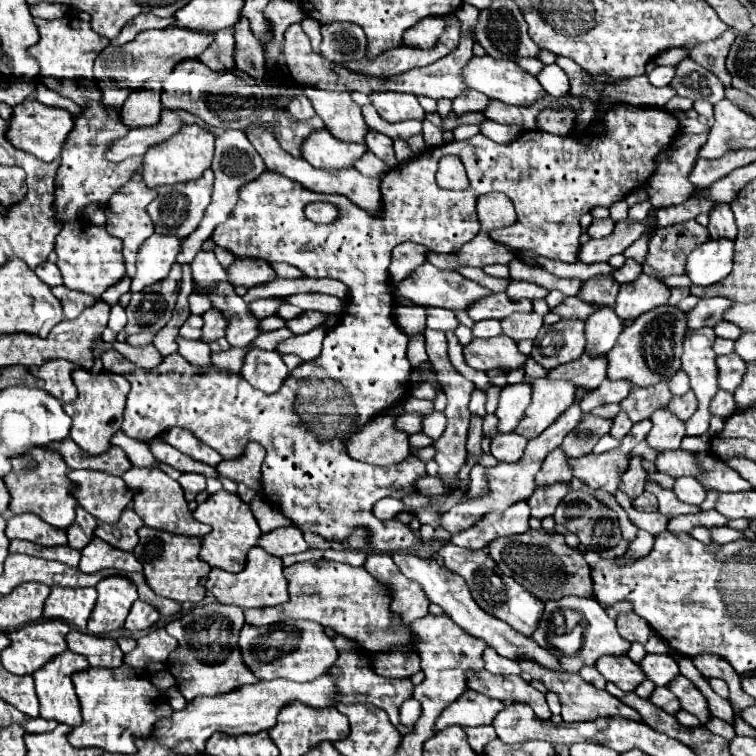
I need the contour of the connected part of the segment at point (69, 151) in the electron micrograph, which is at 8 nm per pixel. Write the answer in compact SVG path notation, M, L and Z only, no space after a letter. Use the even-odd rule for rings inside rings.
M88 103L88 107L76 117L76 127L64 145L62 165L56 175L56 209L64 223L72 217L80 217L88 203L108 203L108 199L128 183L136 171L140 171L142 157L128 157L122 163L110 163L104 159L104 151L110 147L110 141L116 141L126 133L128 127L122 123L120 111L108 111L98 103Z

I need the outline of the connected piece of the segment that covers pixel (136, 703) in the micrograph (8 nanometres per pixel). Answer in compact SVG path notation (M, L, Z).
M120 665L118 669L112 671L104 667L90 667L86 671L74 673L72 683L76 687L76 695L82 705L84 723L70 733L68 741L78 749L98 747L108 753L136 753L134 741L138 737L148 737L156 721L172 713L164 697L162 697L162 713L160 713L158 689L152 685L146 673L128 665Z

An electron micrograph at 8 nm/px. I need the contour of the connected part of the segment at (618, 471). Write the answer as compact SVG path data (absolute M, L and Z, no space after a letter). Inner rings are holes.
M652 421L636 423L630 433L622 439L622 445L618 449L606 451L606 453L588 453L578 459L568 459L568 465L572 467L572 475L580 479L584 485L596 491L604 491L614 495L616 487L620 483L620 475L624 473L624 467L628 467L628 453L644 441L644 435L648 435L652 427Z

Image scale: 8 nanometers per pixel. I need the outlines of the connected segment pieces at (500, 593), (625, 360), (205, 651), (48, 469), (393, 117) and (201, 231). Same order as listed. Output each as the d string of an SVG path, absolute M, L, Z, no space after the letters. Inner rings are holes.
M452 543L444 545L438 555L444 559L444 565L450 569L450 571L456 571L458 575L462 575L470 587L470 593L474 597L474 601L490 615L506 621L512 629L516 629L518 633L530 637L536 627L538 627L538 621L542 617L542 611L544 611L544 603L534 597L530 591L526 591L520 583L516 583L512 577L504 575L498 571L498 565L494 563L494 559L488 555L486 549L480 549L480 551L468 551L468 549L462 549L462 547L456 547Z
M656 307L630 323L620 333L616 347L608 351L608 371L610 381L630 381L638 387L650 387L664 379L670 379L680 369L680 351L686 337L686 313L678 307Z
M222 603L196 607L166 625L166 631L178 641L178 649L168 657L168 669L176 673L176 685L186 701L192 701L198 695L230 693L242 685L256 683L248 667L240 663L240 647L236 647L242 625L244 613L240 611L240 607L224 607Z
M32 447L24 455L12 457L12 471L6 473L2 479L8 487L10 493L10 511L14 515L18 513L34 513L42 521L50 523L52 527L58 529L68 529L74 519L74 509L76 501L72 499L72 483L68 483L68 467L60 455L54 451L48 451L44 447Z
M394 91L374 92L370 95L372 105L386 121L406 121L406 119L424 119L424 109L420 107L416 95Z
M222 131L216 137L216 153L214 153L214 161L212 161L212 171L216 175L214 179L214 191L212 191L212 203L208 205L208 211L204 213L204 219L200 221L200 227L196 231L192 231L192 235L188 235L188 239L182 241L182 249L180 255L176 257L176 263L184 265L184 263L192 263L192 259L196 257L196 253L202 249L202 243L212 235L214 227L220 225L224 219L228 219L232 205L236 205L240 187L256 177L260 177L266 167L264 161L260 159L260 155L256 153L256 149L252 147L252 143L248 141L244 131Z

